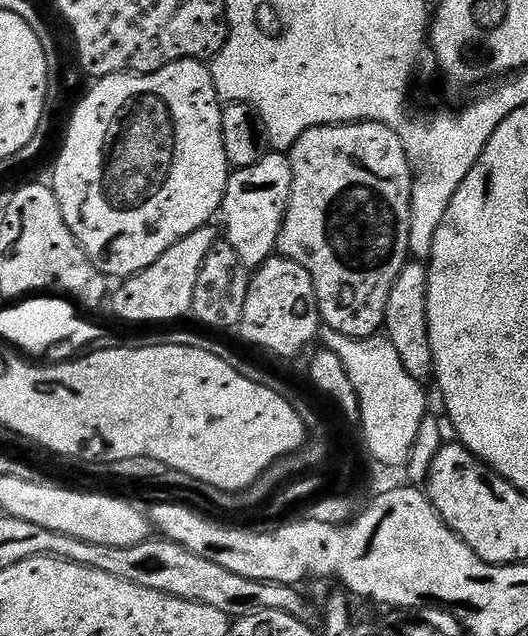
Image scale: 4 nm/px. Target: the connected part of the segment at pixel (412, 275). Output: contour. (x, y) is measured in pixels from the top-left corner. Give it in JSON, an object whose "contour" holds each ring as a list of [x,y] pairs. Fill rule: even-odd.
{"contour":[[[409,260],[398,272],[398,280],[394,280],[394,288],[390,288],[390,300],[386,300],[386,316],[384,317],[386,337],[393,342],[402,359],[402,365],[414,380],[428,384],[433,381],[434,352],[430,348],[430,328],[428,327],[428,267],[423,261]]]}

